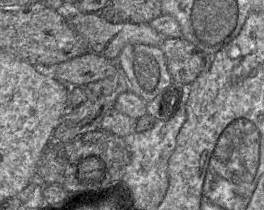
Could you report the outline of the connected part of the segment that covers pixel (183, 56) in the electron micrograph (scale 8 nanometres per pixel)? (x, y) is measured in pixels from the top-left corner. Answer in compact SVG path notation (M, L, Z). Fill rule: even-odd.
M165 38L159 48L164 53L173 84L189 86L211 66L213 55L199 50L183 38Z

